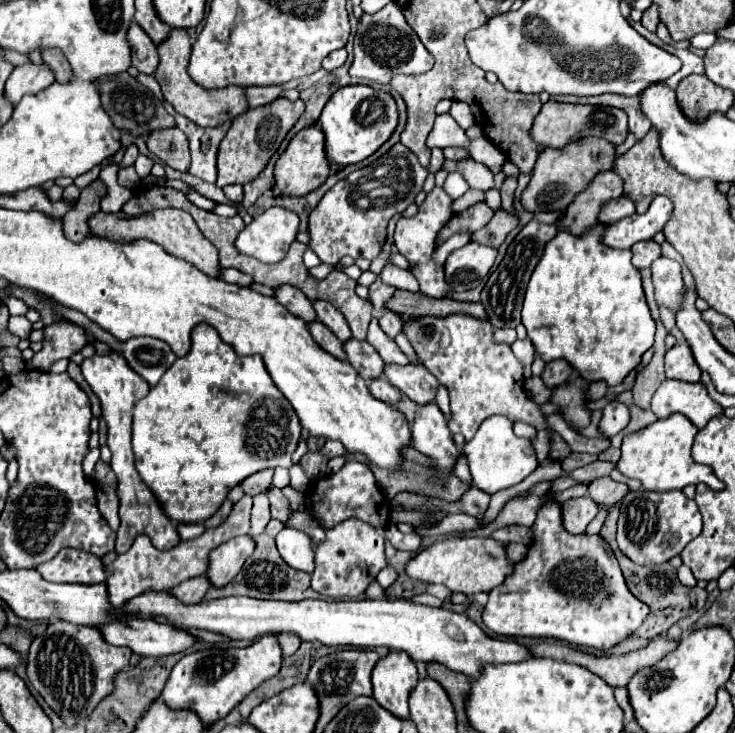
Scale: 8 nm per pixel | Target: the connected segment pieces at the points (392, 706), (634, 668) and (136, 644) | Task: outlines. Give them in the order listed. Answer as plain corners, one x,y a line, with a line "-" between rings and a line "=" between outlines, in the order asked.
390,651
372,671
374,699
398,717
408,717
408,695
416,685
416,663
404,651
=
656,637
652,639
652,643
646,649
628,653
628,655
606,655
606,657
596,657
596,655
588,655
582,651
576,651
572,647
564,647
564,645
542,645
540,647
540,657
552,657
552,659
560,659
560,661
568,661
568,663
576,663
584,669
590,669
594,675
602,677
610,687
624,687
640,669
650,667
652,663
658,663
664,655
668,655
674,647
678,645
678,641
668,641
666,637
=
124,621
108,623
108,627
98,627
104,639
112,645
130,647
132,653
142,657
162,657
190,649
198,639
184,629
156,623
156,621

